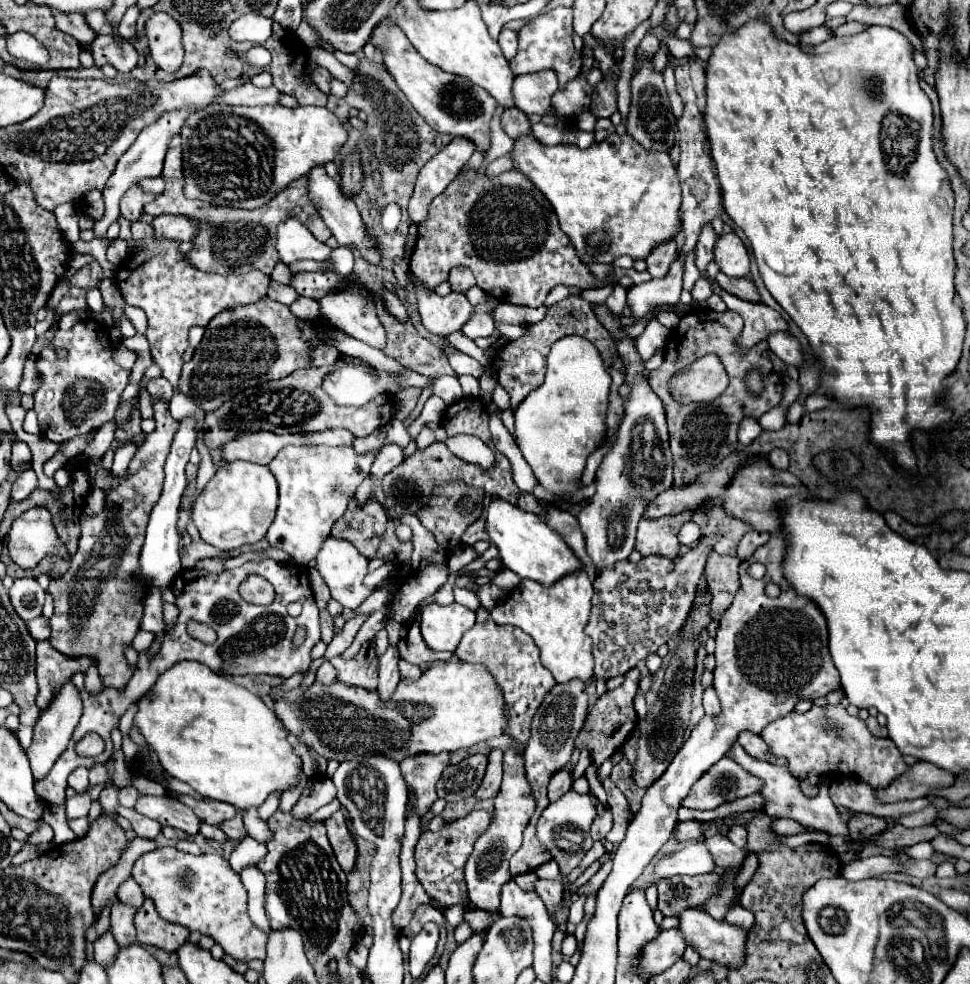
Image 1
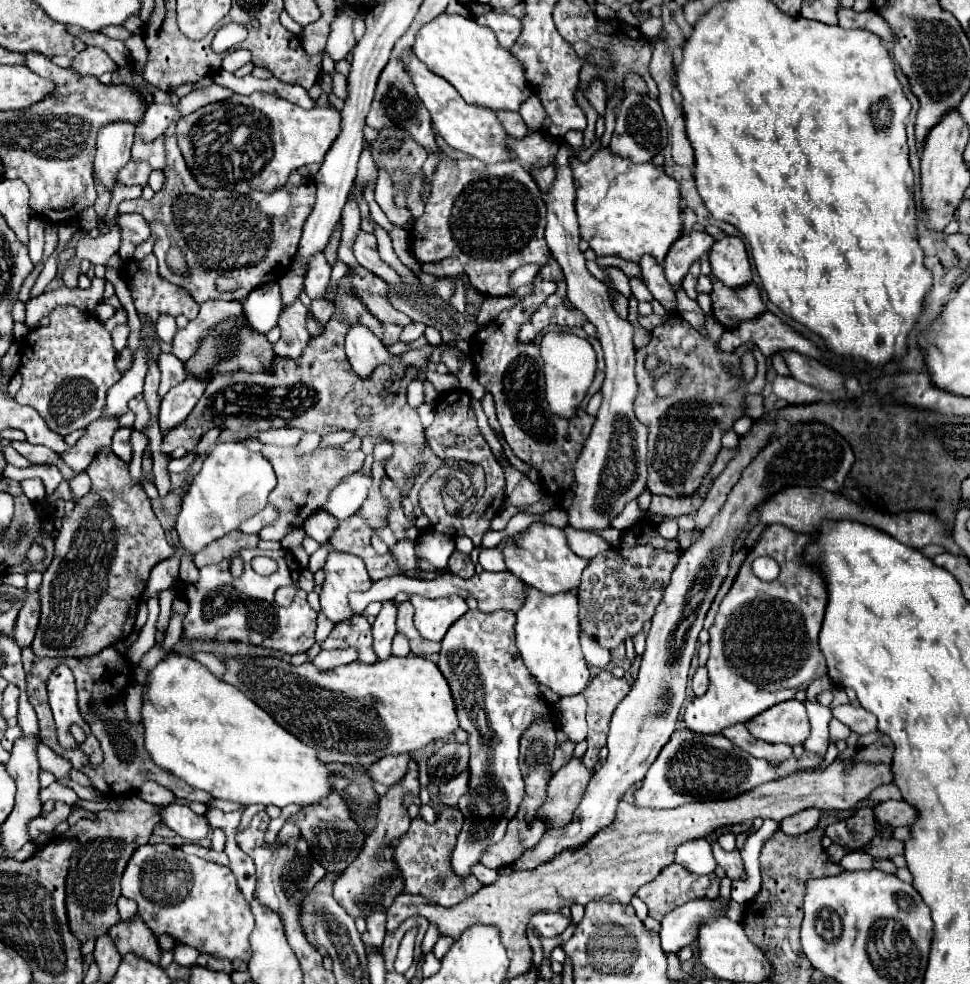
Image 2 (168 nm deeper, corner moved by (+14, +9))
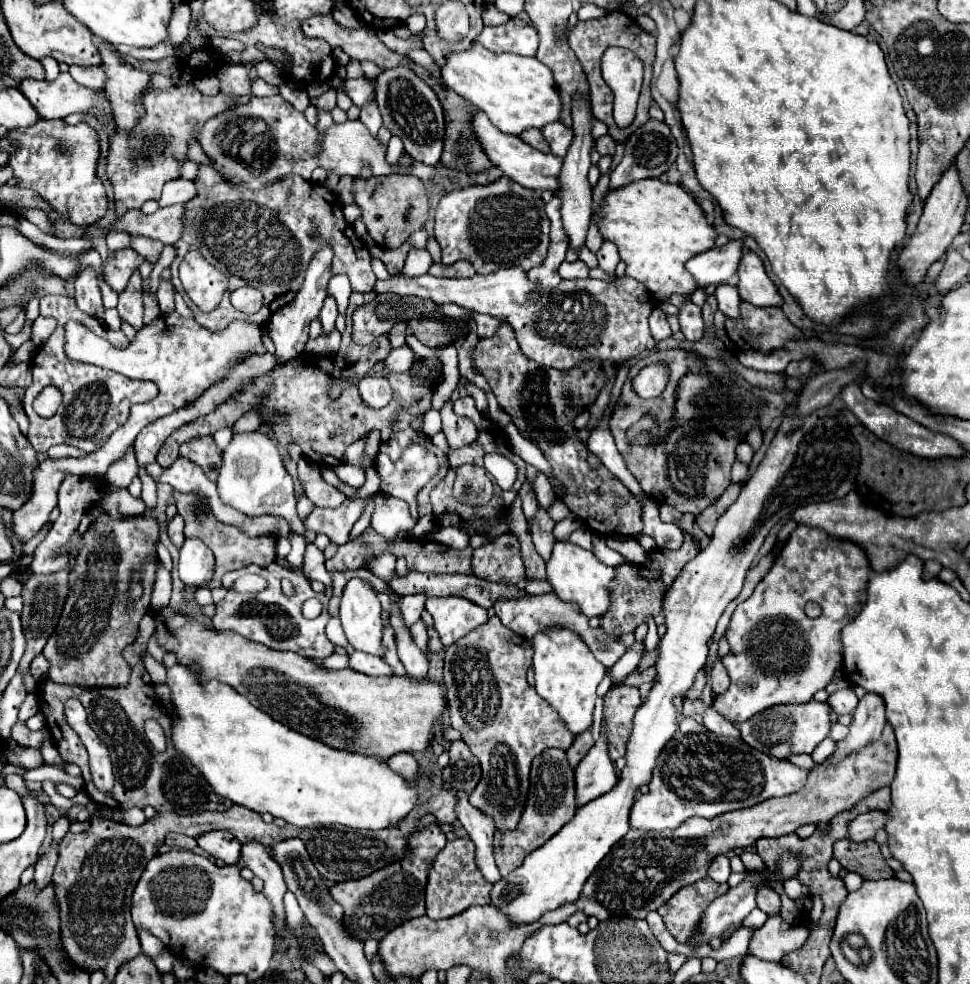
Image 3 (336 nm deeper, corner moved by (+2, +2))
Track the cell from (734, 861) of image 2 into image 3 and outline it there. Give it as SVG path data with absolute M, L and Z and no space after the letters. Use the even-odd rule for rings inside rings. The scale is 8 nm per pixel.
M761 885L759 895L757 895L757 907L771 917L771 915L777 915L781 911L781 899L773 889L769 889L767 885L765 887Z

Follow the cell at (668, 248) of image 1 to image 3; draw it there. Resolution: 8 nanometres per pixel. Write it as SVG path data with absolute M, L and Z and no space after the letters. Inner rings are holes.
M685 301L683 309L679 311L679 323L681 331L687 341L699 341L703 337L703 319L701 319L701 307L697 307L691 301Z

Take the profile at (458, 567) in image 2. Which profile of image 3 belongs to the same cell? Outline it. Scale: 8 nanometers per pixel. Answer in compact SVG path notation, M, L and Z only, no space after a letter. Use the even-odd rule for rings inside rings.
M505 533L499 539L481 545L473 551L473 573L479 579L495 583L519 583L525 579L525 567L521 559L519 541L513 533Z

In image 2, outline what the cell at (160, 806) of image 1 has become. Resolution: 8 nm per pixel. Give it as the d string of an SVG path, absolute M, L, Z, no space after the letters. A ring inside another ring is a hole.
M169 804L161 808L161 818L173 832L177 832L187 842L199 842L201 838L207 836L209 830L207 818L195 814L189 806Z

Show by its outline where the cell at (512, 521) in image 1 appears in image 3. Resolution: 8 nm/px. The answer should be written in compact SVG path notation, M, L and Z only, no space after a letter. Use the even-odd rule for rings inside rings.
M559 541L553 547L553 555L547 561L547 581L553 585L555 593L563 601L577 603L581 613L587 617L601 617L611 605L611 581L615 579L615 569L601 563L593 551L581 549L577 545Z

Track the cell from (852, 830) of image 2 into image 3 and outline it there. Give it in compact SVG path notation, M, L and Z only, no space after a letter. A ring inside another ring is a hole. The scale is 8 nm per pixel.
M839 839L833 845L833 859L837 859L843 869L859 873L863 879L893 877L893 871L887 867L879 845L873 843L873 839L865 843L851 843L847 839Z

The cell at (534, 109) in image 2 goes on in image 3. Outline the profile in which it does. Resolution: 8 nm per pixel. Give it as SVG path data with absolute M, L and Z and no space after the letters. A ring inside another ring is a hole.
M557 121L551 123L551 125L545 125L541 131L543 131L547 143L551 145L551 153L559 155L559 157L565 157L569 145L573 141L573 131L567 125L561 125Z

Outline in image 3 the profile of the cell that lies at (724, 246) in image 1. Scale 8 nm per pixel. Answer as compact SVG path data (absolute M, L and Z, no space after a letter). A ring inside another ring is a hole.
M747 251L739 265L739 295L743 301L755 307L781 307L783 297L779 295L773 281L767 277L763 261L753 253Z

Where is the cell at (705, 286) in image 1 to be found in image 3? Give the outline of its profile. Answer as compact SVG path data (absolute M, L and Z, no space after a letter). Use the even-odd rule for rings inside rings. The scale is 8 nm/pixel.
M717 285L715 289L715 299L719 303L719 311L725 315L725 317L737 317L739 315L739 303L741 303L741 297L739 297L739 291L731 285Z

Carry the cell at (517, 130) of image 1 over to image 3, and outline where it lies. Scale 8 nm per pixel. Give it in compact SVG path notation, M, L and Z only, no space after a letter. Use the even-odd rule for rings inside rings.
M529 129L529 131L525 131L523 135L521 135L521 139L525 141L525 143L529 143L533 149L537 149L537 151L543 151L543 153L551 153L549 151L549 143L545 141L545 137L543 137L543 133L539 131L539 129Z

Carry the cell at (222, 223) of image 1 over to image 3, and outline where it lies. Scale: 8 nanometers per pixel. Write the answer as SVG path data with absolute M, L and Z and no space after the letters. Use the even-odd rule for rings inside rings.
M199 165L195 185L199 195L187 203L185 233L175 243L177 257L171 263L171 283L185 299L187 307L193 311L197 323L201 323L203 327L225 329L235 319L245 319L259 327L265 325L271 319L273 311L283 305L289 305L295 299L295 293L301 289L301 283L305 279L305 267L311 263L311 255L315 255L325 245L333 247L335 253L331 267L333 275L345 273L351 281L353 291L367 293L373 289L377 277L371 269L371 255L365 243L355 235L353 227L345 221L343 205L333 191L321 185L311 185L299 175L285 175L285 179L279 179L269 187L251 191L229 185L229 181L211 165ZM313 219L321 233L321 239L309 237ZM191 249L199 249L211 265L215 265L221 273L227 273L231 289L243 285L259 289L265 297L263 309L255 315L239 313L237 309L233 309L229 297L225 297L221 307L211 313L203 313L193 307L193 301L185 295L185 289L177 277L179 263Z

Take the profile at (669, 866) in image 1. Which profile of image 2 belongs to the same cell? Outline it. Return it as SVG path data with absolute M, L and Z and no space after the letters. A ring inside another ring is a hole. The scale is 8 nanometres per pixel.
M685 840L677 846L675 864L685 866L695 874L711 874L715 870L715 858L711 854L711 844L703 840Z

